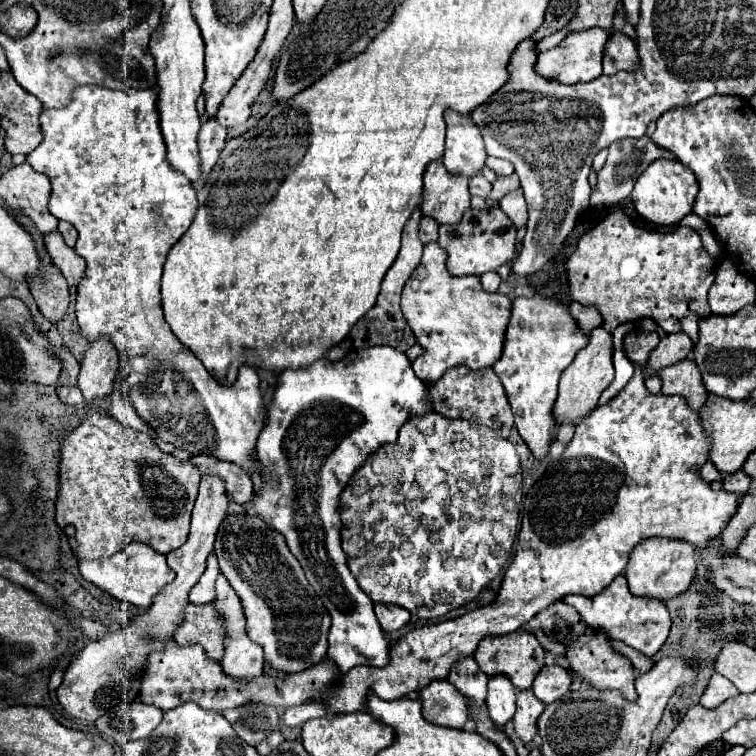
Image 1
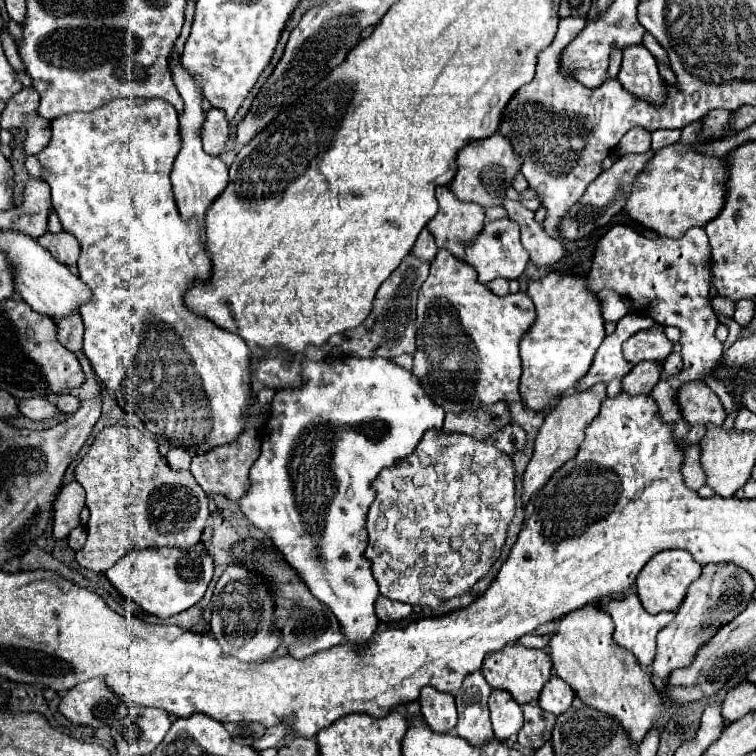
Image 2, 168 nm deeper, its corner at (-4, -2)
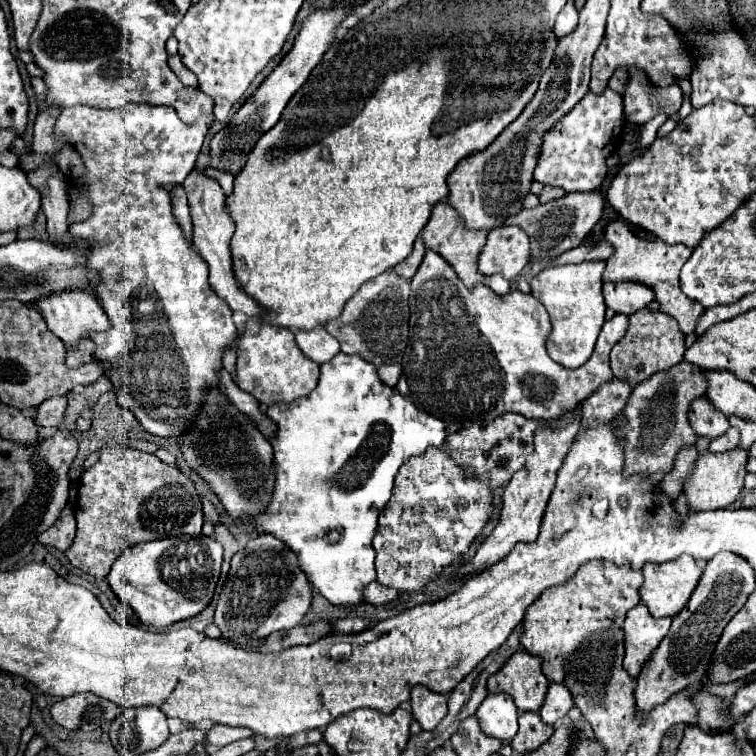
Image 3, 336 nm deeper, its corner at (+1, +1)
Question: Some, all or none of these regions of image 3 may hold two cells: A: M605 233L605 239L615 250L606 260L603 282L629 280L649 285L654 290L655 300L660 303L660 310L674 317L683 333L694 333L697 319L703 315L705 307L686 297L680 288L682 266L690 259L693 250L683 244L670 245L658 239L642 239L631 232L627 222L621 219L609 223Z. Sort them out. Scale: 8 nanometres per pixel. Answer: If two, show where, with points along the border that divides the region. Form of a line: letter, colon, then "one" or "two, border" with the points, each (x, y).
A: one

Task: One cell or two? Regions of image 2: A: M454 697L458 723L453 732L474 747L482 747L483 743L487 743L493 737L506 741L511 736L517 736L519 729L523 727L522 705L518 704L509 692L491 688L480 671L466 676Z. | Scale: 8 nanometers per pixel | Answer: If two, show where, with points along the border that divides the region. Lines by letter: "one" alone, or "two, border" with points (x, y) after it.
A: two, border (494, 689), (488, 695), (487, 700), (489, 721), (494, 736)

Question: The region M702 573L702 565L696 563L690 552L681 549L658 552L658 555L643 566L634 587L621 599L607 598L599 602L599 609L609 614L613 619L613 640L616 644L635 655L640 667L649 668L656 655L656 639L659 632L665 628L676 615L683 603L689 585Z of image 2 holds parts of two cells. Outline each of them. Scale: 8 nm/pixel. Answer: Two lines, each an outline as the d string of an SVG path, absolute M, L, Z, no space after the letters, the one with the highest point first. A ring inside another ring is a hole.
M670 549L670 551L658 552L658 555L652 556L651 559L643 566L634 587L641 605L649 614L659 614L665 611L678 611L680 604L683 603L689 585L702 573L702 565L696 563L690 552L681 549Z
M633 589L629 590L625 597L621 597L621 599L607 598L605 602L599 602L598 607L613 619L614 631L612 636L616 644L632 652L632 655L635 655L636 663L640 667L648 669L655 659L657 635L674 620L676 611L665 611L654 615L649 614L641 605L641 600L639 600L639 596Z

